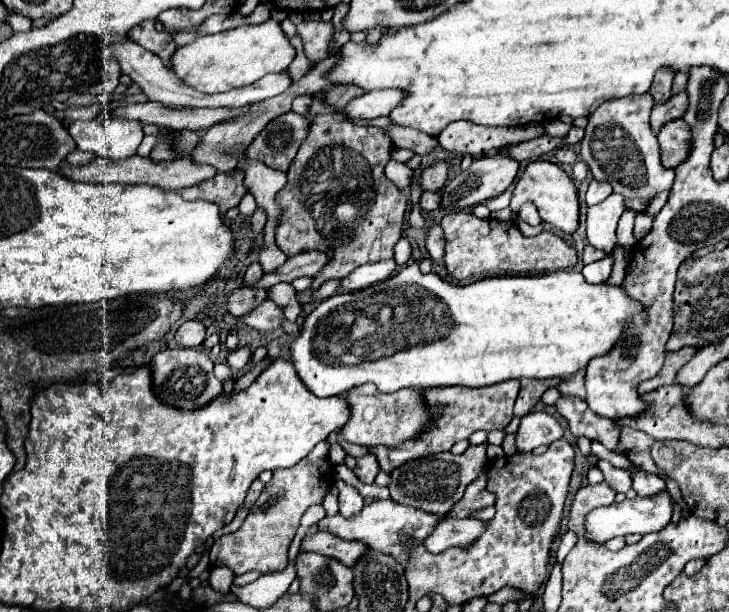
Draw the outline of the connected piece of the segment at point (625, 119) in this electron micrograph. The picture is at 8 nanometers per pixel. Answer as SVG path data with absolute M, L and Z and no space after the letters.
M649 93L645 95L631 95L631 97L621 97L621 99L611 99L599 105L599 109L589 115L589 125L585 127L585 137L581 141L581 157L587 163L589 171L597 181L607 181L611 183L613 191L623 195L623 197L655 197L659 191L671 189L675 181L675 171L665 169L659 159L659 143L657 137L651 133L649 127L649 113L653 107L653 99Z

